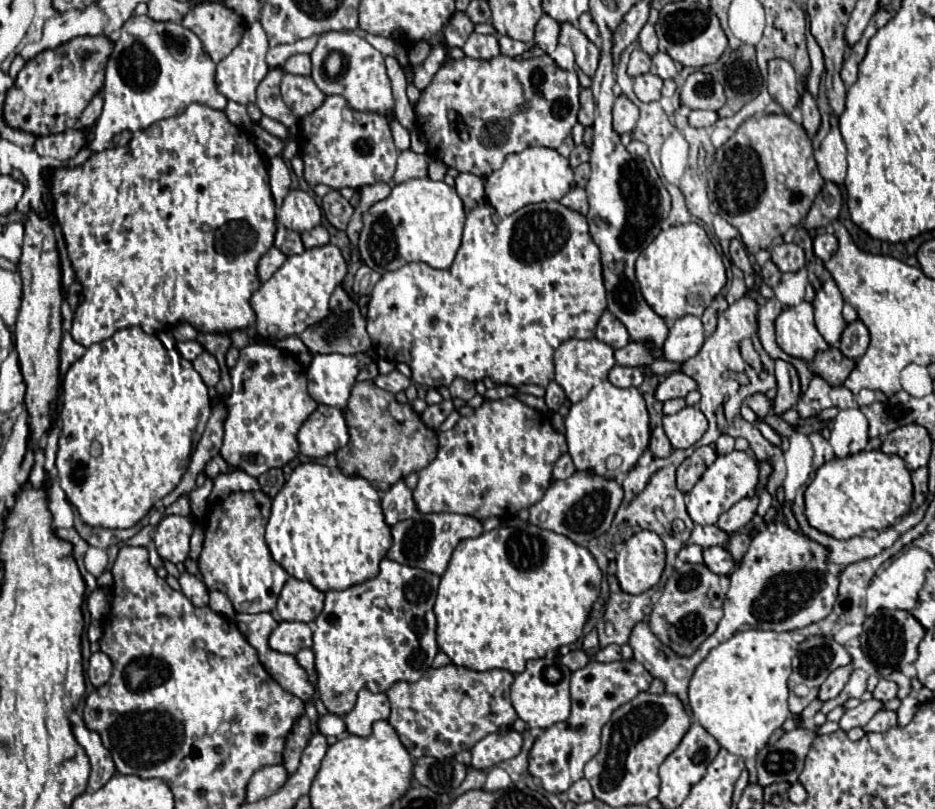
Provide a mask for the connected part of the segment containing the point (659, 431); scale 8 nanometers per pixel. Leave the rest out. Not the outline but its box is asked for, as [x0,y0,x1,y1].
[649,426,673,458]

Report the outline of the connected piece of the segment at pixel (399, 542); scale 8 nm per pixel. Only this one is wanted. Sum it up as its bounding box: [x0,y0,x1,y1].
[387,514,483,574]

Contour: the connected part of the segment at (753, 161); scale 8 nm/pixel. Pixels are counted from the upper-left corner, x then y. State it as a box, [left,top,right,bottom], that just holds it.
[717,114,823,252]

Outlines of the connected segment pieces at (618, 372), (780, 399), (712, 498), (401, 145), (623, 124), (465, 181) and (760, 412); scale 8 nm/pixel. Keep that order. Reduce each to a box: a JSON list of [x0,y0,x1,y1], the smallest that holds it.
[[609,366,643,388],[773,360,799,404],[687,450,757,525],[391,122,409,150],[613,94,639,134],[455,172,483,212],[747,394,771,418]]

